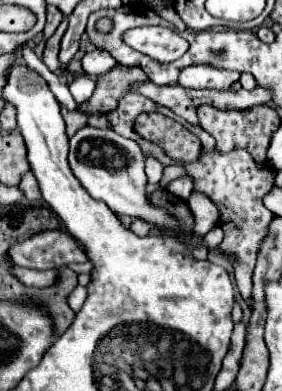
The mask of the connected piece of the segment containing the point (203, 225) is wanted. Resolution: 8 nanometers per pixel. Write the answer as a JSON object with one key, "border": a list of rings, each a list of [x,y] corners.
{"border":[[[192,192],[188,198],[188,206],[192,208],[192,214],[196,216],[194,232],[204,236],[220,222],[220,210],[218,206],[202,192]]]}

